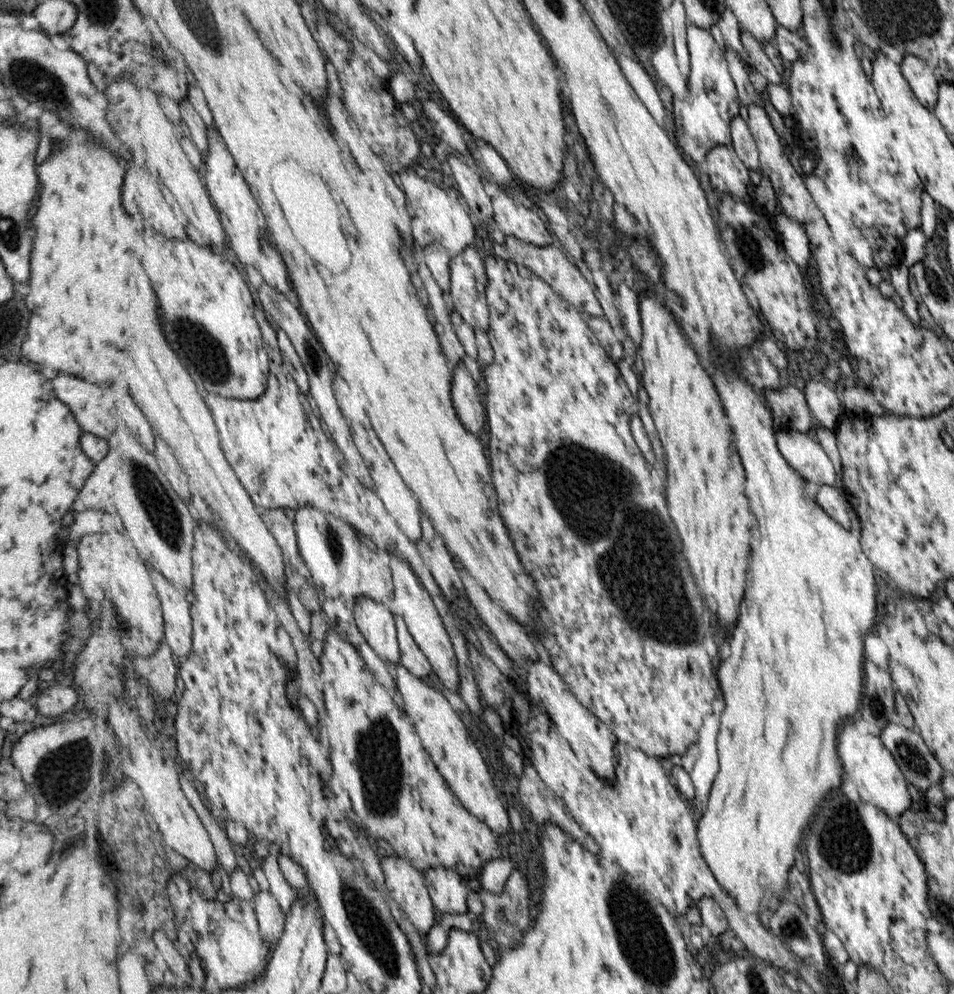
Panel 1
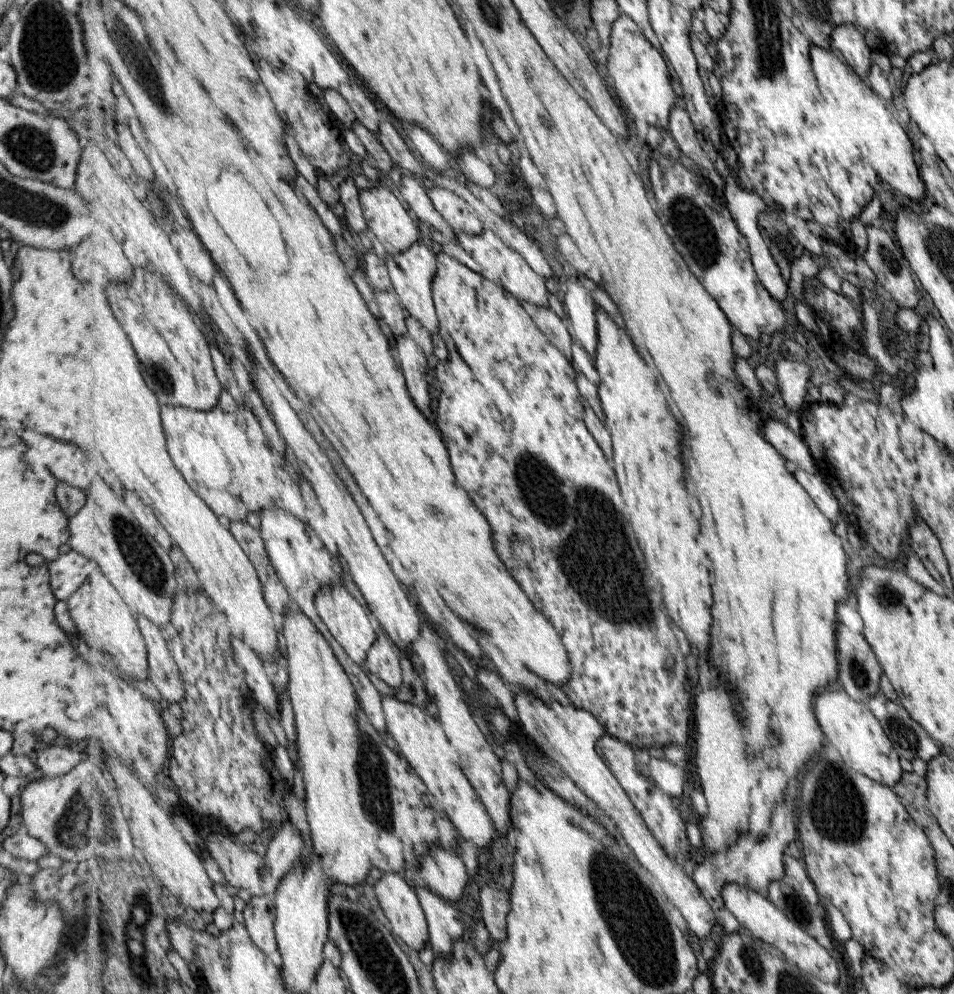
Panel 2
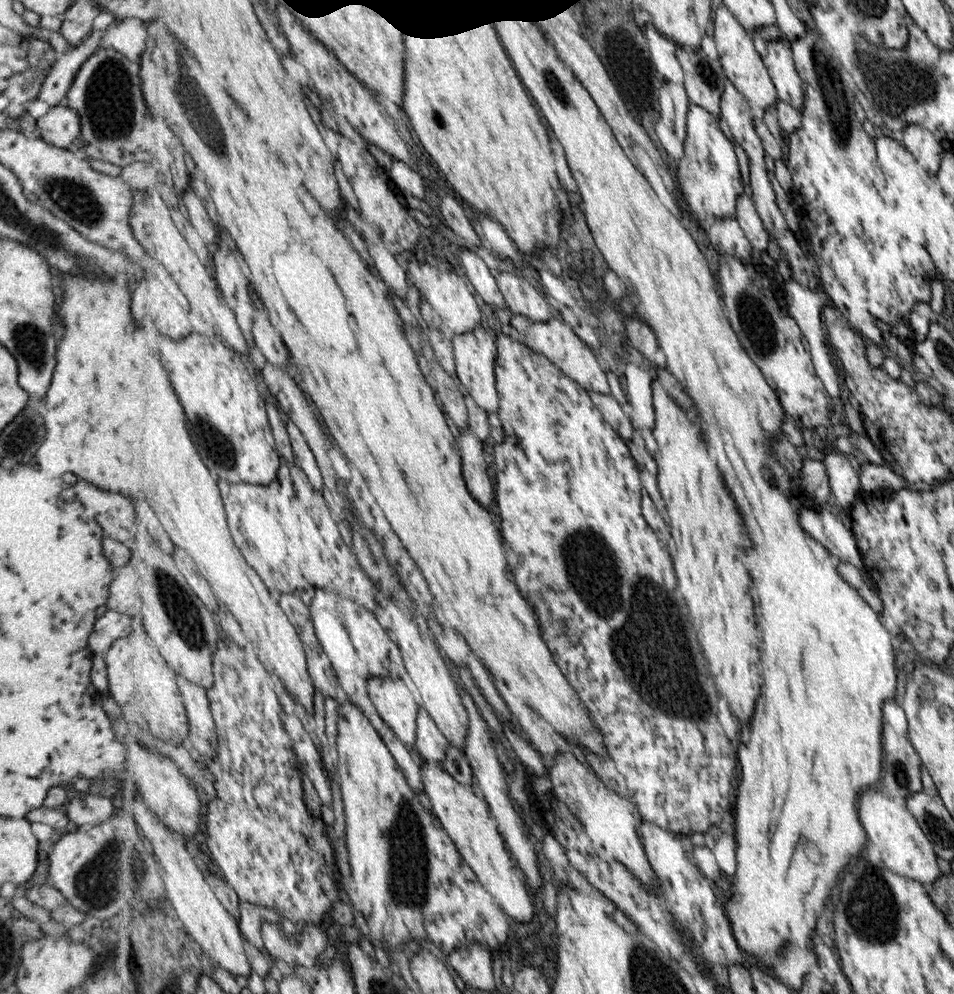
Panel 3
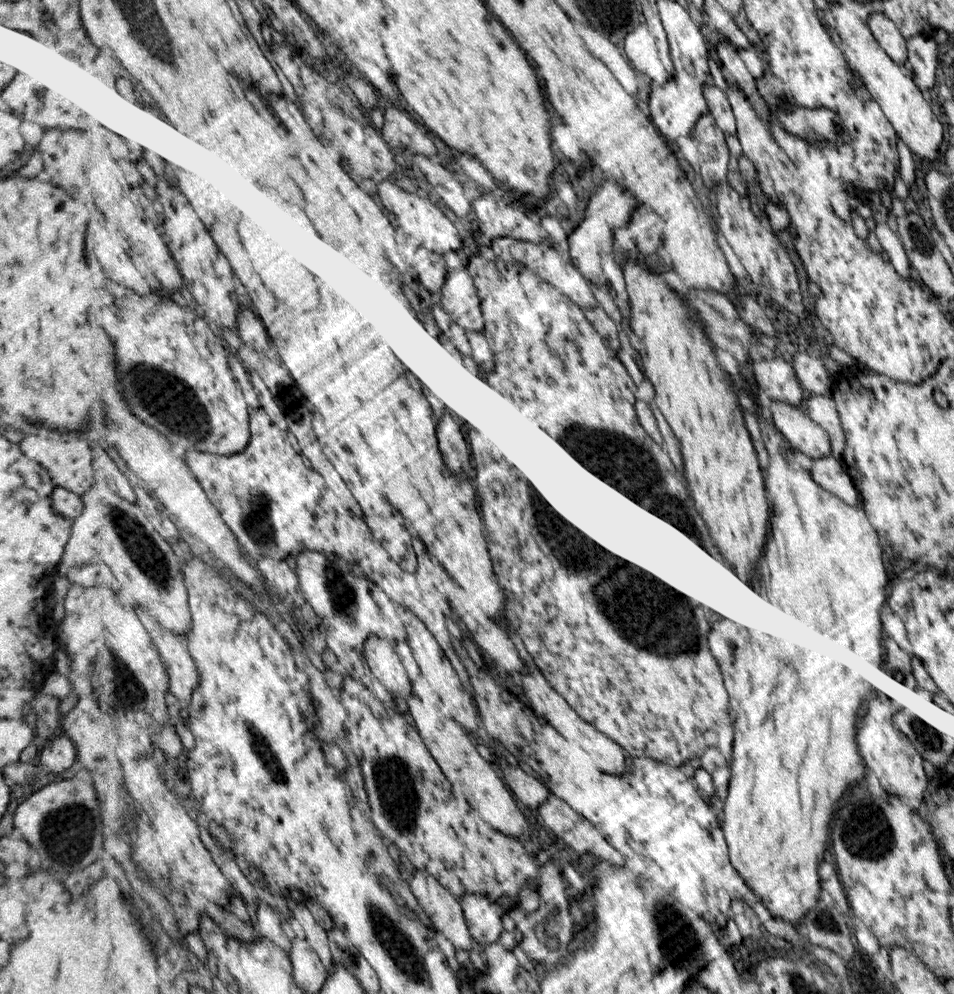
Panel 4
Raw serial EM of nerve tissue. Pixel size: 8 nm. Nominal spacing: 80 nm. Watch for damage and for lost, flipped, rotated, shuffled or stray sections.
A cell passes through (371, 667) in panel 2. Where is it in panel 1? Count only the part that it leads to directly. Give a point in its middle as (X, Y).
(415, 661)

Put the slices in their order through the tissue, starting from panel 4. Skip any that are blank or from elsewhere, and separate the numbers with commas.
4, 1, 3, 2

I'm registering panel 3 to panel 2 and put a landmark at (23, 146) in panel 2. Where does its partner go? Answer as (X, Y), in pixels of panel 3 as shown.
(83, 203)

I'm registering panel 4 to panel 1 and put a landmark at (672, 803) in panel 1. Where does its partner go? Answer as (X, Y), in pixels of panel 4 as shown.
(687, 801)

